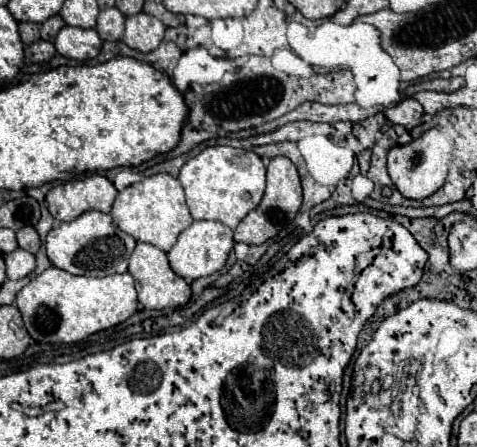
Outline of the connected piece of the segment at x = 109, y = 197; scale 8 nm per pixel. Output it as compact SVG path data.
M92 173L84 179L72 179L54 185L46 195L46 203L48 211L58 221L74 221L90 209L108 213L116 199L116 193L118 191L110 179L100 173Z

